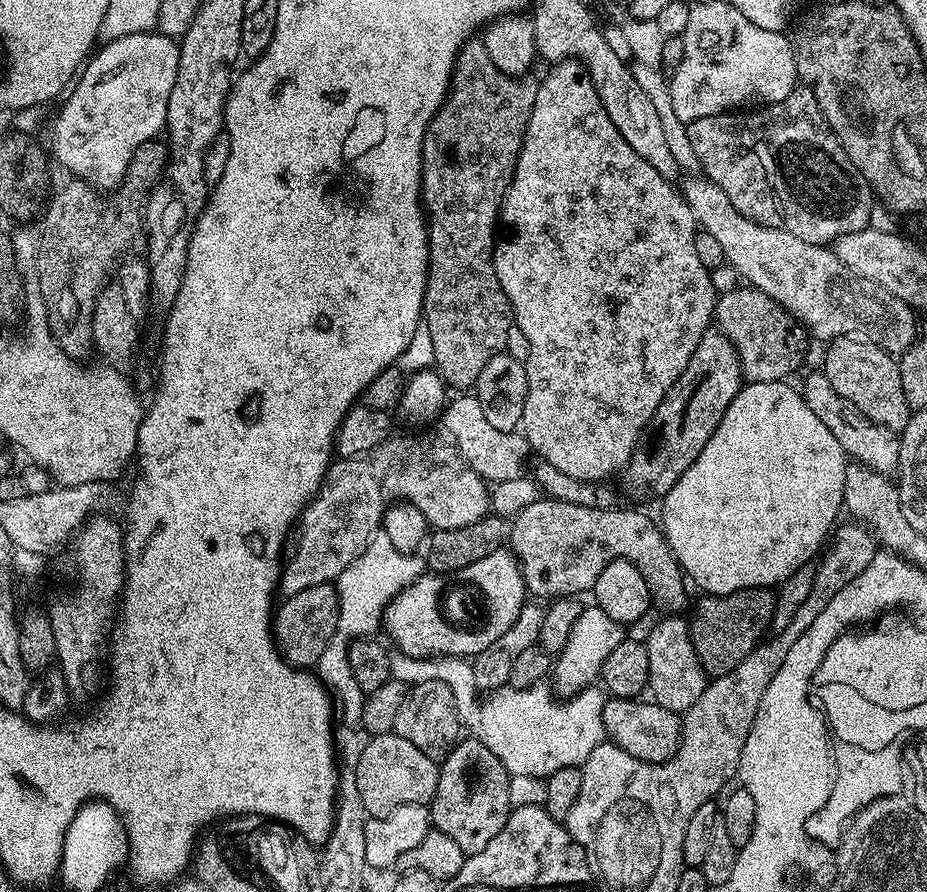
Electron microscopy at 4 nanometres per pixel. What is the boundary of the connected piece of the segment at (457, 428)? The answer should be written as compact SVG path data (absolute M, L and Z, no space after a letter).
M460 394L460 396L445 405L442 413L442 421L448 430L447 435L460 456L475 470L487 483L516 479L525 471L524 462L530 456L531 448L528 440L521 431L497 430L486 419L482 404L478 402L474 394Z

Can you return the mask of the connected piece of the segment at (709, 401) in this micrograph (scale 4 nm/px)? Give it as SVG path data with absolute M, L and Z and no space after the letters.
M710 326L698 342L686 370L682 370L680 379L662 398L655 419L660 420L660 441L649 448L641 447L632 456L628 467L622 473L624 492L636 500L659 501L690 470L694 458L702 454L702 446L710 442L710 434L718 430L722 414L734 402L742 387L742 369L740 359L723 330Z

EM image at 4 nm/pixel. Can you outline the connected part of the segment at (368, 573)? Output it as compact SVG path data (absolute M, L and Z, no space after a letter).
M377 531L371 542L342 570L342 574L334 582L334 587L340 599L340 613L338 614L338 630L334 638L330 638L330 646L322 654L318 665L318 675L325 685L334 693L338 701L338 720L344 723L344 736L348 740L363 741L366 729L363 722L363 708L366 693L358 686L358 678L354 678L354 670L350 670L347 658L350 638L368 638L373 635L376 627L381 627L386 613L396 595L403 588L410 586L425 575L426 564L419 555L399 552L394 548L390 538L386 538L384 531Z

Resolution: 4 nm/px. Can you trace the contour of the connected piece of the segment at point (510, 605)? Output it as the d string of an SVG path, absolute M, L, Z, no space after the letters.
M507 547L486 554L486 558L478 558L474 566L466 566L464 576L468 576L468 580L476 580L476 584L480 584L480 588L488 592L488 605L492 607L492 625L488 627L488 632L484 632L484 636L472 636L471 638L444 636L444 644L440 644L440 648L448 648L448 658L475 658L479 652L486 650L494 642L498 642L498 638L502 638L502 634L506 634L506 630L514 626L518 614L526 603L526 589L520 563Z

